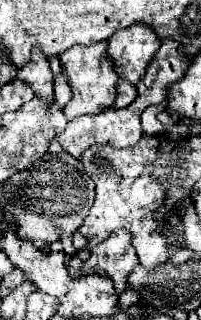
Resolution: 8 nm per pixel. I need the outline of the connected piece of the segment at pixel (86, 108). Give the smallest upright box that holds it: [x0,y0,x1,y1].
[59,42,117,120]

